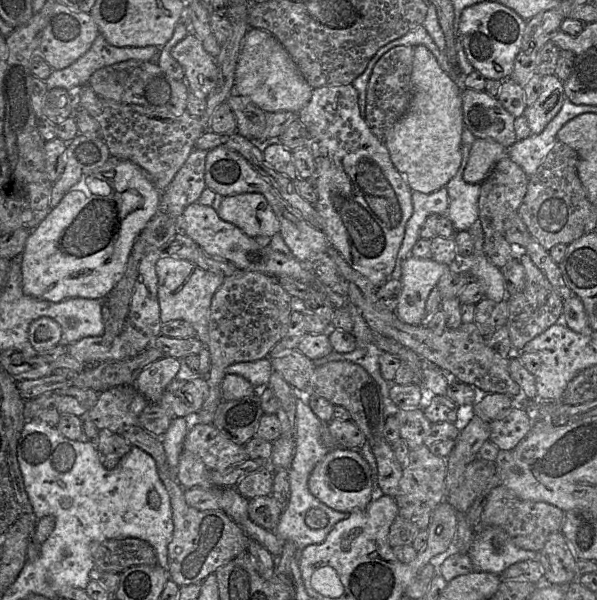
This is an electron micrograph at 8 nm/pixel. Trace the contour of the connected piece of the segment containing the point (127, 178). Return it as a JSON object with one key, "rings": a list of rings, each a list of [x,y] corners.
{"rings":[[[110,156],[102,167],[95,169],[91,176],[105,181],[111,188],[110,193],[108,195],[94,194],[89,190],[87,182],[86,184],[79,183],[62,198],[56,207],[50,209],[47,216],[37,225],[35,229],[31,231],[31,234],[27,238],[24,250],[22,252],[23,259],[21,266],[22,290],[25,295],[50,302],[61,302],[65,299],[74,297],[103,300],[122,278],[126,269],[128,258],[137,237],[140,235],[148,221],[159,210],[162,192],[154,186],[152,181],[148,178],[140,166],[129,160],[118,159],[114,156]]]}

